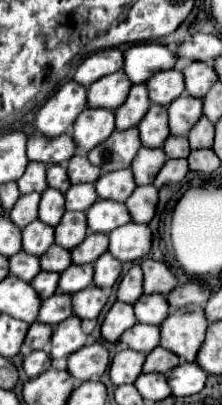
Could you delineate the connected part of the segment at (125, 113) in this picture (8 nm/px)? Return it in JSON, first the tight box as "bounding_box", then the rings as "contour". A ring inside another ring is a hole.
{"bounding_box":[115,85,149,129],"contour":[[[133,85],[131,93],[127,97],[127,101],[115,109],[115,119],[117,119],[117,129],[129,129],[135,127],[137,121],[141,121],[141,117],[145,117],[145,113],[149,111],[149,95],[145,85]]]}

